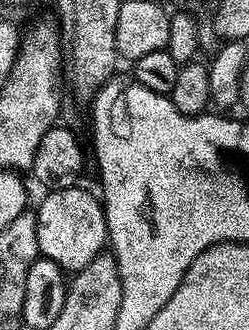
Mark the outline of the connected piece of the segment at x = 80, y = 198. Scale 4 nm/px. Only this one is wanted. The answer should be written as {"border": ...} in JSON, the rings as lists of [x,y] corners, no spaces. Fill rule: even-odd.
{"border":[[[83,187],[55,189],[45,194],[46,198],[36,208],[36,239],[39,254],[64,271],[77,271],[88,267],[98,253],[108,245],[106,211],[97,196]]]}

